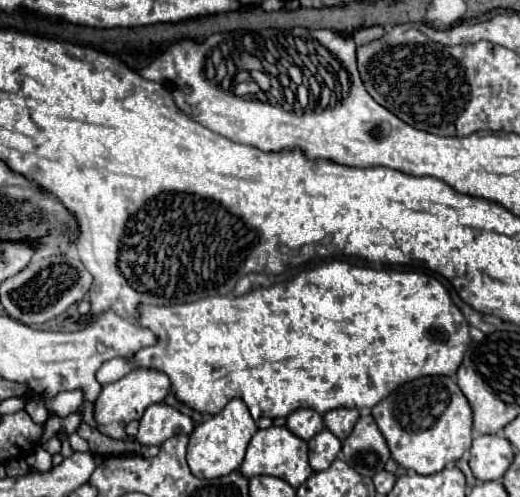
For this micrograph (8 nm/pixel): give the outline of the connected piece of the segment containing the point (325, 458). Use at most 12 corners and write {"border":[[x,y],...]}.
{"border":[[328,429],[310,443],[310,467],[326,471],[342,449]]}

